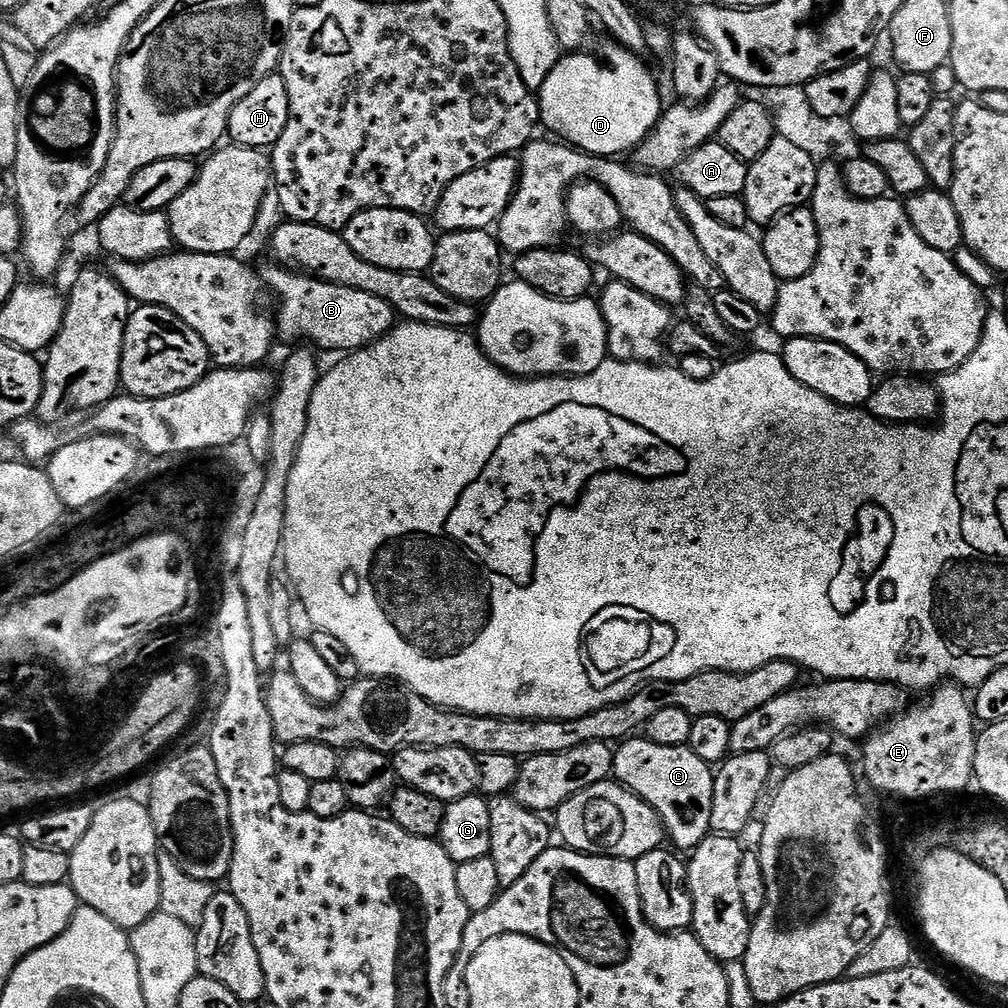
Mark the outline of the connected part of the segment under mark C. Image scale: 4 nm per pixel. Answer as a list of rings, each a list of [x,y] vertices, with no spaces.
[[[628,738],[615,749],[612,771],[619,783],[635,796],[642,797],[660,815],[667,839],[673,840],[677,849],[694,849],[713,831],[710,816],[714,797],[714,772],[691,748],[658,746],[643,738]]]

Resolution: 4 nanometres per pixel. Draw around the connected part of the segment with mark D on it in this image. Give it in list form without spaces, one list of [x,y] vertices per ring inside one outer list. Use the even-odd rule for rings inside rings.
[[[608,42],[605,46],[608,64],[586,53],[561,55],[554,70],[546,74],[546,82],[538,89],[540,124],[548,127],[553,137],[592,156],[616,158],[619,152],[631,153],[660,121],[660,88],[651,70],[640,61],[643,59],[620,44]]]

